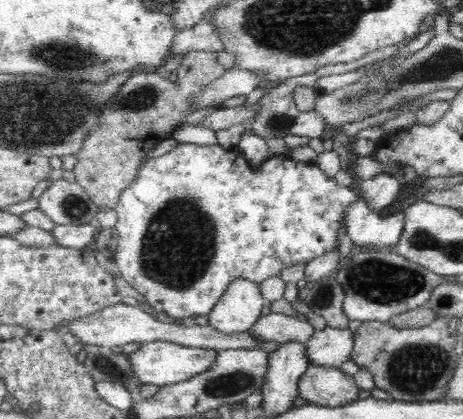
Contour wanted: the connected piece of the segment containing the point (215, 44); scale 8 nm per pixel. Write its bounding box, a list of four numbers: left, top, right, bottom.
[168,21,223,56]

